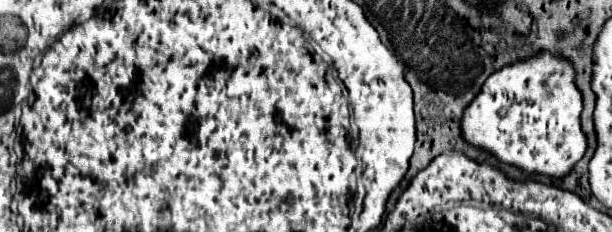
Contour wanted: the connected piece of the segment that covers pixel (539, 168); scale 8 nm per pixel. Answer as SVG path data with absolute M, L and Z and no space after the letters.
M546 51L538 53L538 57L530 57L530 61L514 61L514 65L506 65L498 73L490 75L478 97L474 97L474 101L464 109L460 129L466 143L494 155L500 163L514 165L528 175L540 173L554 179L564 179L588 149L580 113L582 93L576 87L574 65L570 65L566 57L554 57L554 53Z

